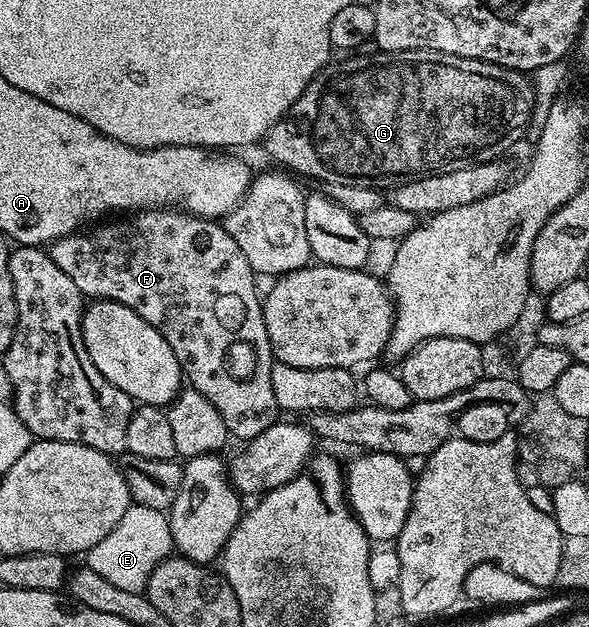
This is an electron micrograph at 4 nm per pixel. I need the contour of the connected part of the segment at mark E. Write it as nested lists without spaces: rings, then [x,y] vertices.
[[[131,503],[130,508],[124,510],[120,522],[116,522],[116,526],[112,526],[112,530],[108,530],[108,534],[85,553],[84,564],[96,570],[96,574],[108,578],[108,582],[120,586],[120,590],[142,592],[152,570],[156,570],[158,563],[174,551],[169,515],[160,510],[152,510],[152,506]]]

